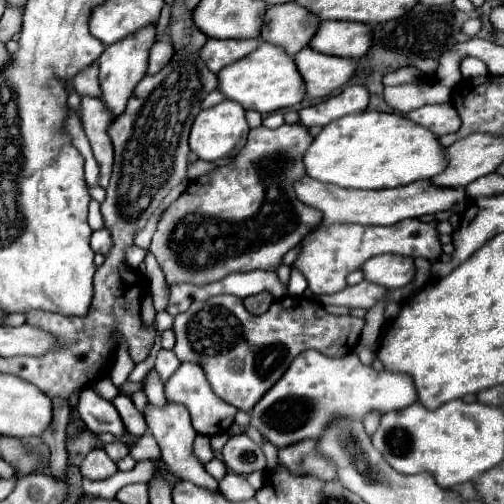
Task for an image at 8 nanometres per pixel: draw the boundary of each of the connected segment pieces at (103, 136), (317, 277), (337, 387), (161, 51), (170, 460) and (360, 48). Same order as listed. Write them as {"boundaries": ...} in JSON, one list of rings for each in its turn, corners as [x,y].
{"boundaries":[[[[81,97],[81,109],[79,117],[85,129],[85,135],[93,147],[93,155],[101,165],[101,175],[99,183],[103,189],[107,189],[107,183],[111,179],[111,163],[113,163],[113,147],[111,147],[111,137],[107,135],[113,115],[107,111],[105,103],[95,97]]],[[[407,219],[391,227],[363,227],[357,223],[331,223],[331,227],[319,225],[315,231],[311,231],[311,235],[307,235],[307,239],[303,239],[293,267],[305,275],[305,279],[309,281],[309,289],[315,295],[329,295],[345,289],[347,275],[351,271],[357,271],[369,257],[379,253],[397,253],[437,261],[441,255],[441,243],[437,241],[435,223]]],[[[303,351],[297,355],[285,375],[263,395],[263,399],[251,411],[251,427],[257,427],[261,435],[277,447],[297,443],[301,439],[317,439],[335,419],[363,419],[367,413],[407,409],[417,401],[413,379],[403,373],[387,369],[375,371],[371,365],[363,365],[355,353],[331,359],[319,351]]],[[[161,39],[161,41],[157,41],[157,43],[151,47],[147,75],[155,75],[155,73],[159,73],[159,71],[171,61],[171,55],[173,55],[173,53],[175,53],[175,51],[173,51],[169,39]]],[[[149,403],[147,411],[145,411],[145,423],[147,423],[149,431],[153,433],[153,437],[157,439],[157,445],[161,449],[163,467],[167,471],[171,471],[171,475],[175,475],[179,481],[189,481],[189,483],[195,483],[197,487],[203,487],[209,491],[219,491],[219,483],[207,473],[205,465],[193,453],[193,441],[197,437],[197,431],[191,425],[187,407],[175,405],[175,403],[167,403],[165,407],[155,407]]],[[[323,21],[309,43],[309,47],[319,53],[349,59],[363,57],[369,45],[371,45],[369,25],[349,21]]]]}

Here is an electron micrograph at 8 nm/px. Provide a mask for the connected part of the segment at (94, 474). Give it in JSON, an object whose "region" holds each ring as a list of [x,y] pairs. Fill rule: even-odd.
{"region":[[[93,449],[81,463],[81,475],[91,481],[101,481],[117,473],[117,465],[107,457],[103,449]]]}

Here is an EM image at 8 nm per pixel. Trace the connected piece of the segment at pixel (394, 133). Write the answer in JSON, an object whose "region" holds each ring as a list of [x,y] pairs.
{"region":[[[363,111],[345,115],[315,137],[305,153],[307,175],[347,189],[391,189],[419,179],[433,179],[447,167],[447,155],[439,137],[427,127],[399,113]]]}

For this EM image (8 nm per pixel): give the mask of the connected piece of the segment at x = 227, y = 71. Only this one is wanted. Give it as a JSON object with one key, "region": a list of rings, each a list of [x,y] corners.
{"region":[[[261,43],[257,51],[249,53],[245,59],[223,67],[219,73],[219,91],[225,99],[239,101],[245,109],[253,109],[257,113],[273,113],[279,109],[293,107],[303,99],[303,79],[293,63],[293,59],[277,45]]]}

